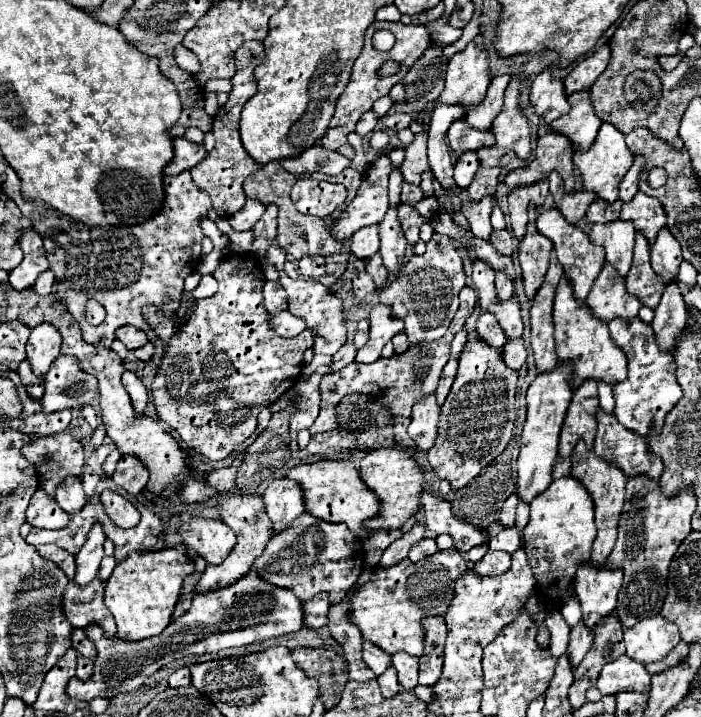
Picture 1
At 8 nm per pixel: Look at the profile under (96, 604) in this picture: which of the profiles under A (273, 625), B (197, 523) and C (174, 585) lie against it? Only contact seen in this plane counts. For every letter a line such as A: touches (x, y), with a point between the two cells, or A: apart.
A: touches (100, 629)
B: apart
C: touches (104, 603)

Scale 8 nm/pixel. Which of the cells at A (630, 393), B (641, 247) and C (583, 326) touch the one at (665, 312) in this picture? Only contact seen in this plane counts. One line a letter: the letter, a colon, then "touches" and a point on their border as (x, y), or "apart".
A: touches (657, 339)
B: touches (660, 296)
C: apart

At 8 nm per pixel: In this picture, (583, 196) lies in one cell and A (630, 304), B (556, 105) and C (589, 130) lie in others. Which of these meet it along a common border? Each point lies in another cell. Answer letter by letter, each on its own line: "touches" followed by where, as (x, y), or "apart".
A: apart
B: apart
C: apart

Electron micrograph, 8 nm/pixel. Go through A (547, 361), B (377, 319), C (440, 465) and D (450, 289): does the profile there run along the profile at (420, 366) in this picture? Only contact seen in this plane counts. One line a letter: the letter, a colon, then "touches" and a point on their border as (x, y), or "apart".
A: apart
B: touches (368, 362)
C: touches (468, 316)
D: touches (449, 323)

